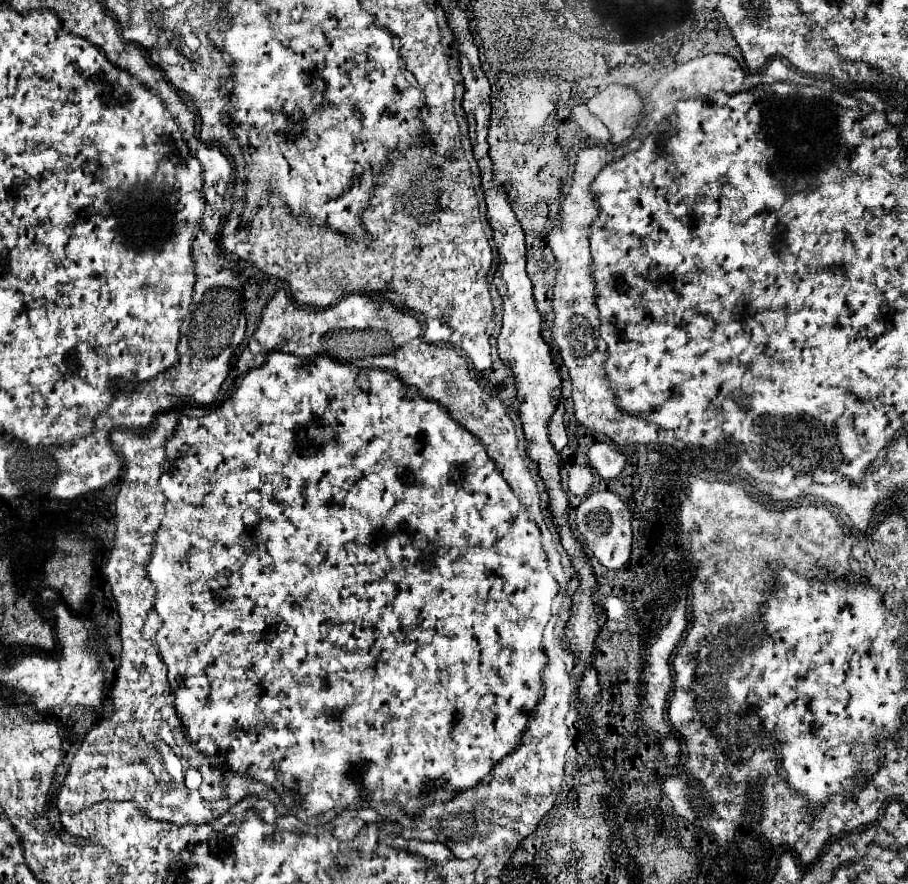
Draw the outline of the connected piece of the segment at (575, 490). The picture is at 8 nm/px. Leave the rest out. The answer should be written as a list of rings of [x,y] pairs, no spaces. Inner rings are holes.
[[[573,465],[569,471],[569,491],[577,497],[587,495],[593,485],[593,473],[589,465]]]

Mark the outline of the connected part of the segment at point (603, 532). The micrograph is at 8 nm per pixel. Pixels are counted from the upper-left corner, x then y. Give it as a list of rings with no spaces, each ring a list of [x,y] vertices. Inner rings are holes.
[[[611,491],[591,493],[579,507],[575,515],[577,531],[581,533],[585,545],[593,551],[599,563],[611,571],[621,569],[631,555],[631,511],[629,507]]]

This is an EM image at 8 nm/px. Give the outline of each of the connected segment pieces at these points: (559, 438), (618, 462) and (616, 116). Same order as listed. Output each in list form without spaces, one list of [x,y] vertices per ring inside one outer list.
[[[560,402],[553,415],[551,415],[551,419],[549,419],[549,441],[551,441],[553,449],[557,449],[557,451],[561,451],[567,445],[567,435],[565,435],[563,420],[564,413],[565,406]]]
[[[597,441],[589,447],[587,451],[589,465],[603,477],[603,479],[615,479],[623,467],[625,467],[625,457],[605,441]]]
[[[609,85],[587,101],[587,109],[611,131],[611,143],[623,143],[631,137],[641,105],[637,91],[623,85]]]

